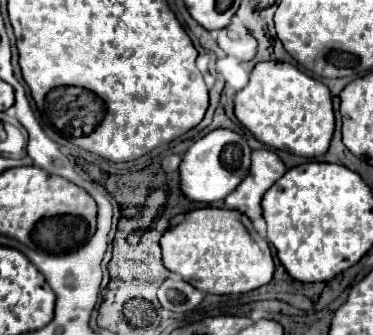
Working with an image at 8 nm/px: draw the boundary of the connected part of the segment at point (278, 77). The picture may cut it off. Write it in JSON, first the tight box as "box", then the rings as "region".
{"box":[234,61,334,157],"region":[[[280,61],[256,63],[248,85],[234,97],[234,115],[260,143],[304,157],[326,153],[334,133],[334,111],[328,87],[294,65]]]}

